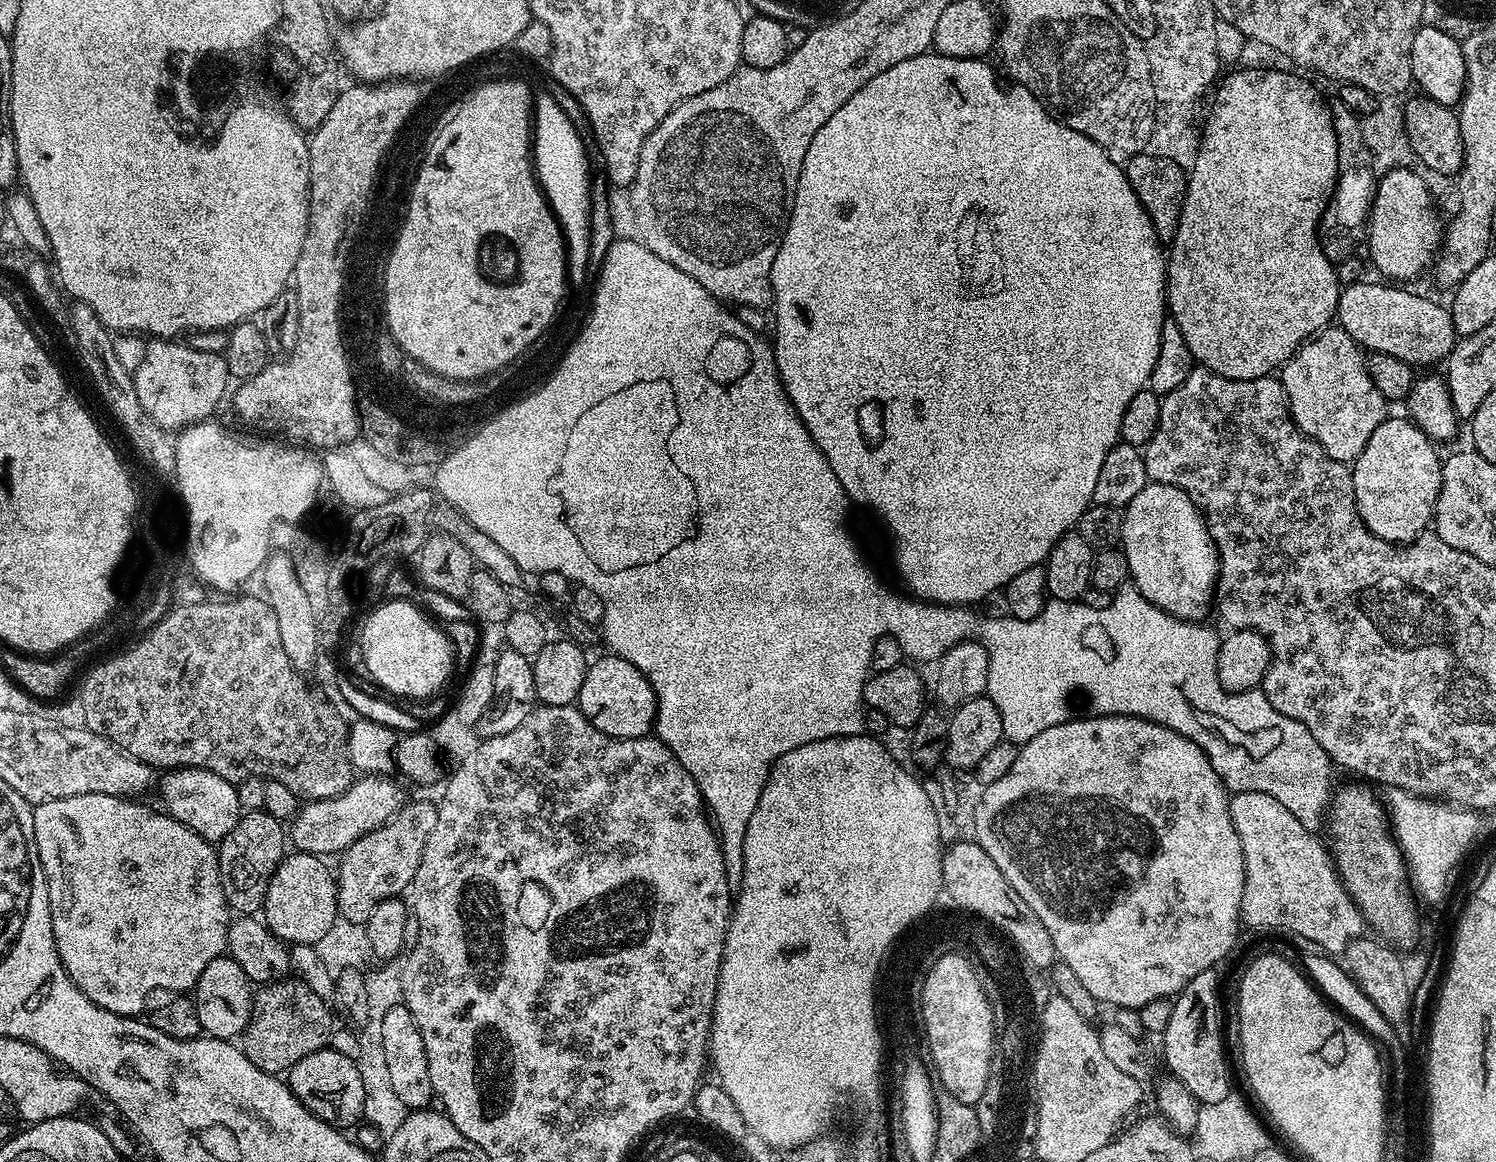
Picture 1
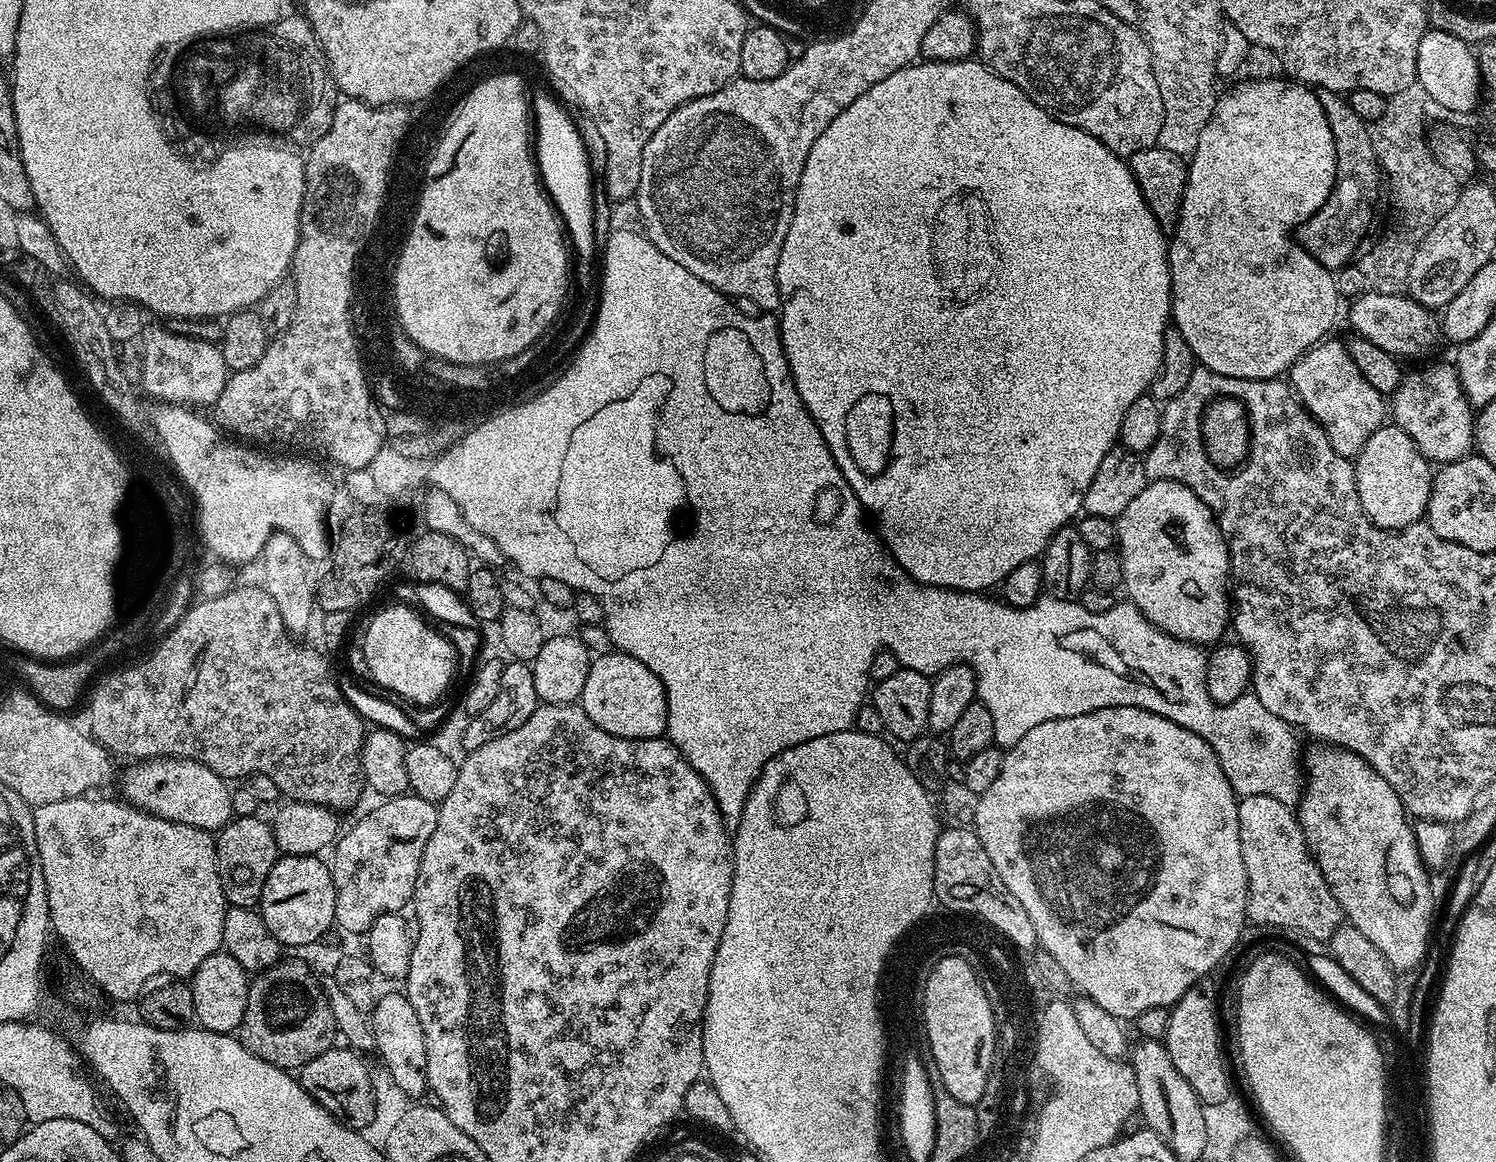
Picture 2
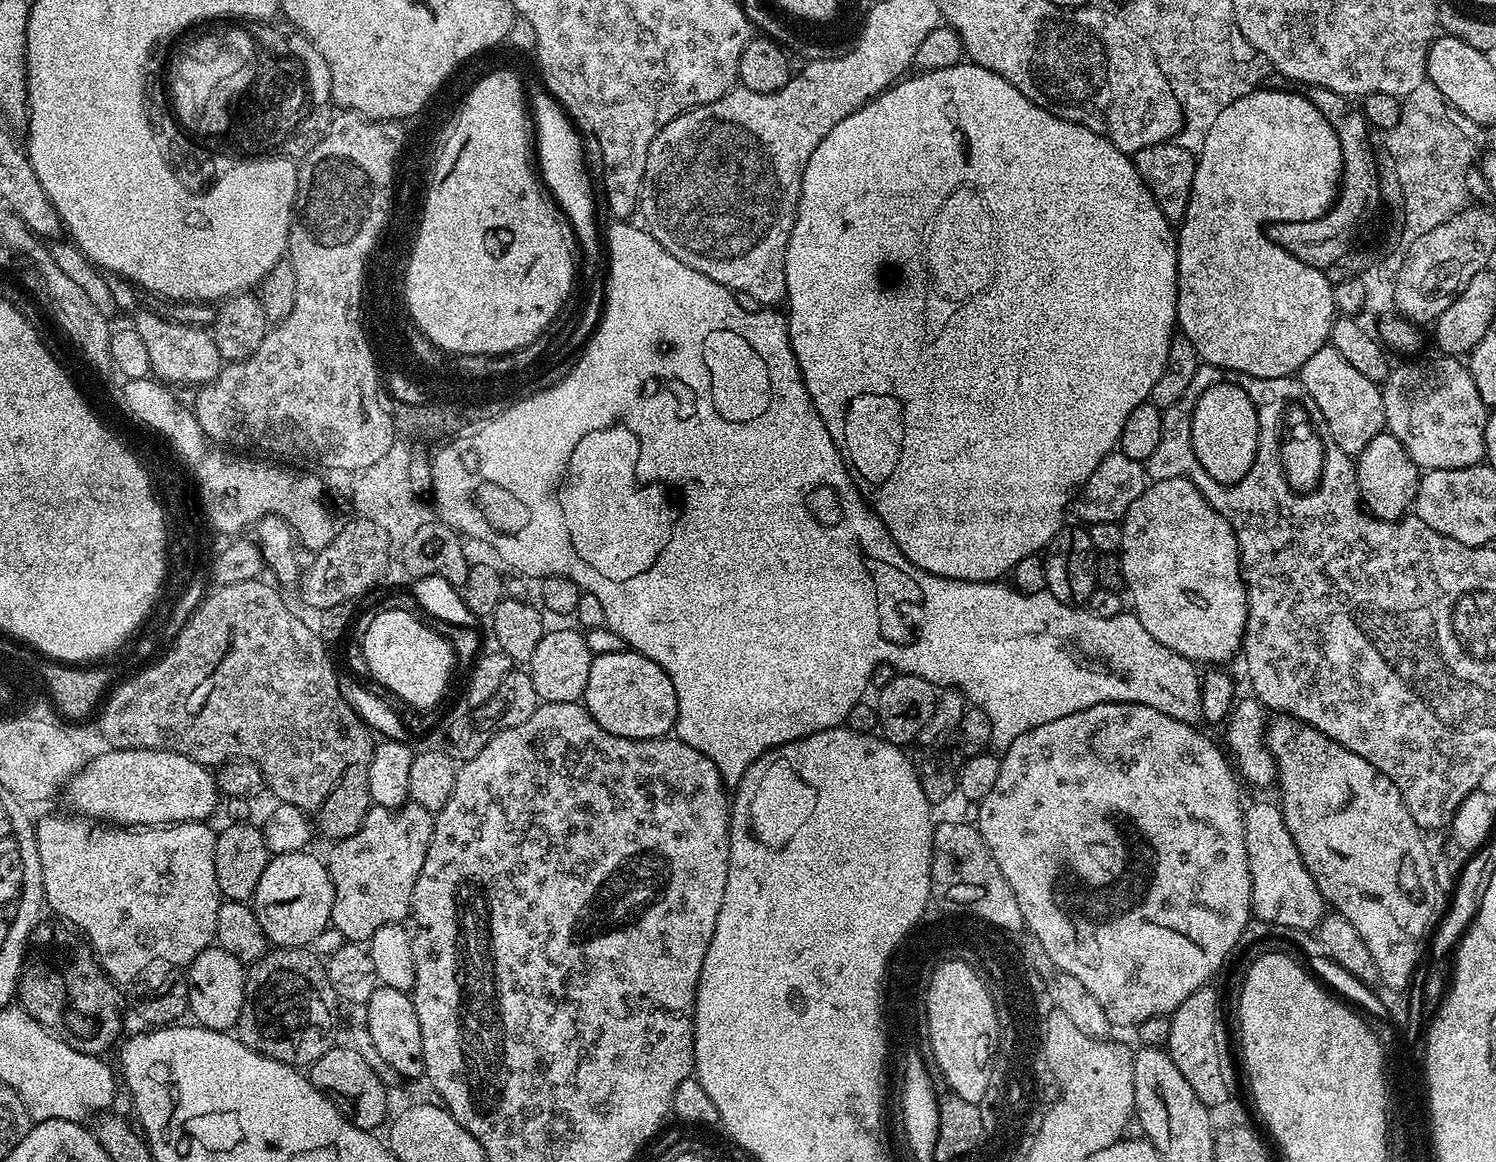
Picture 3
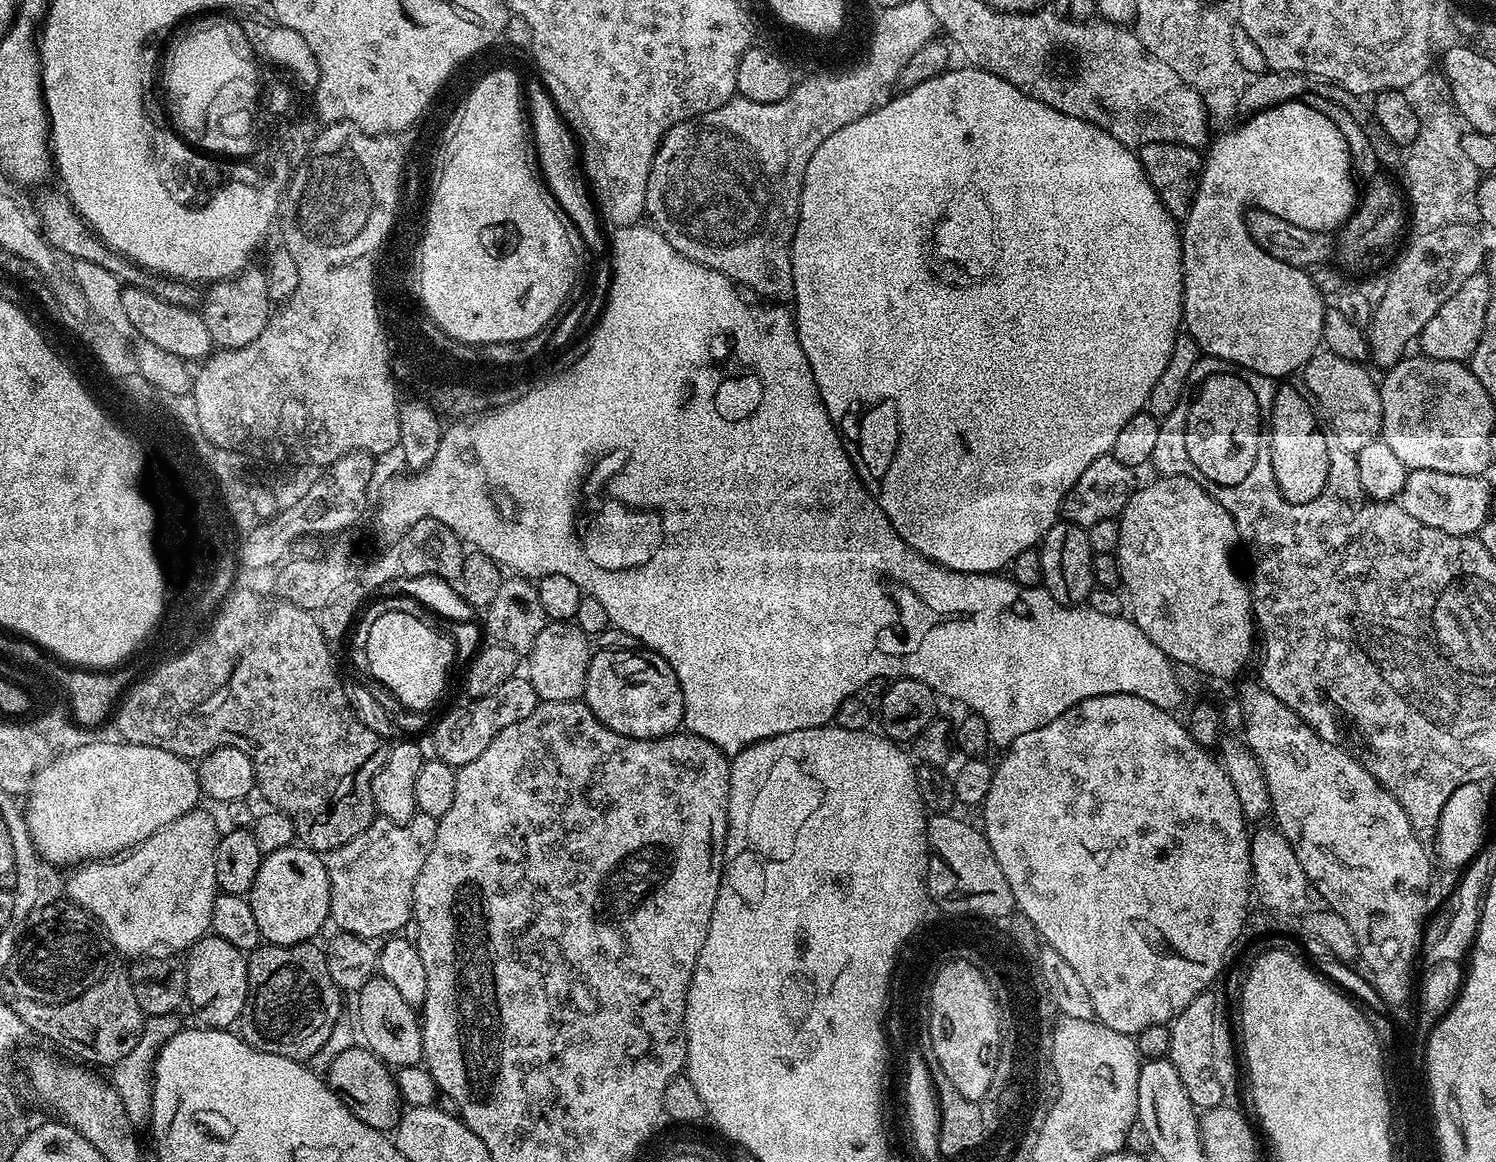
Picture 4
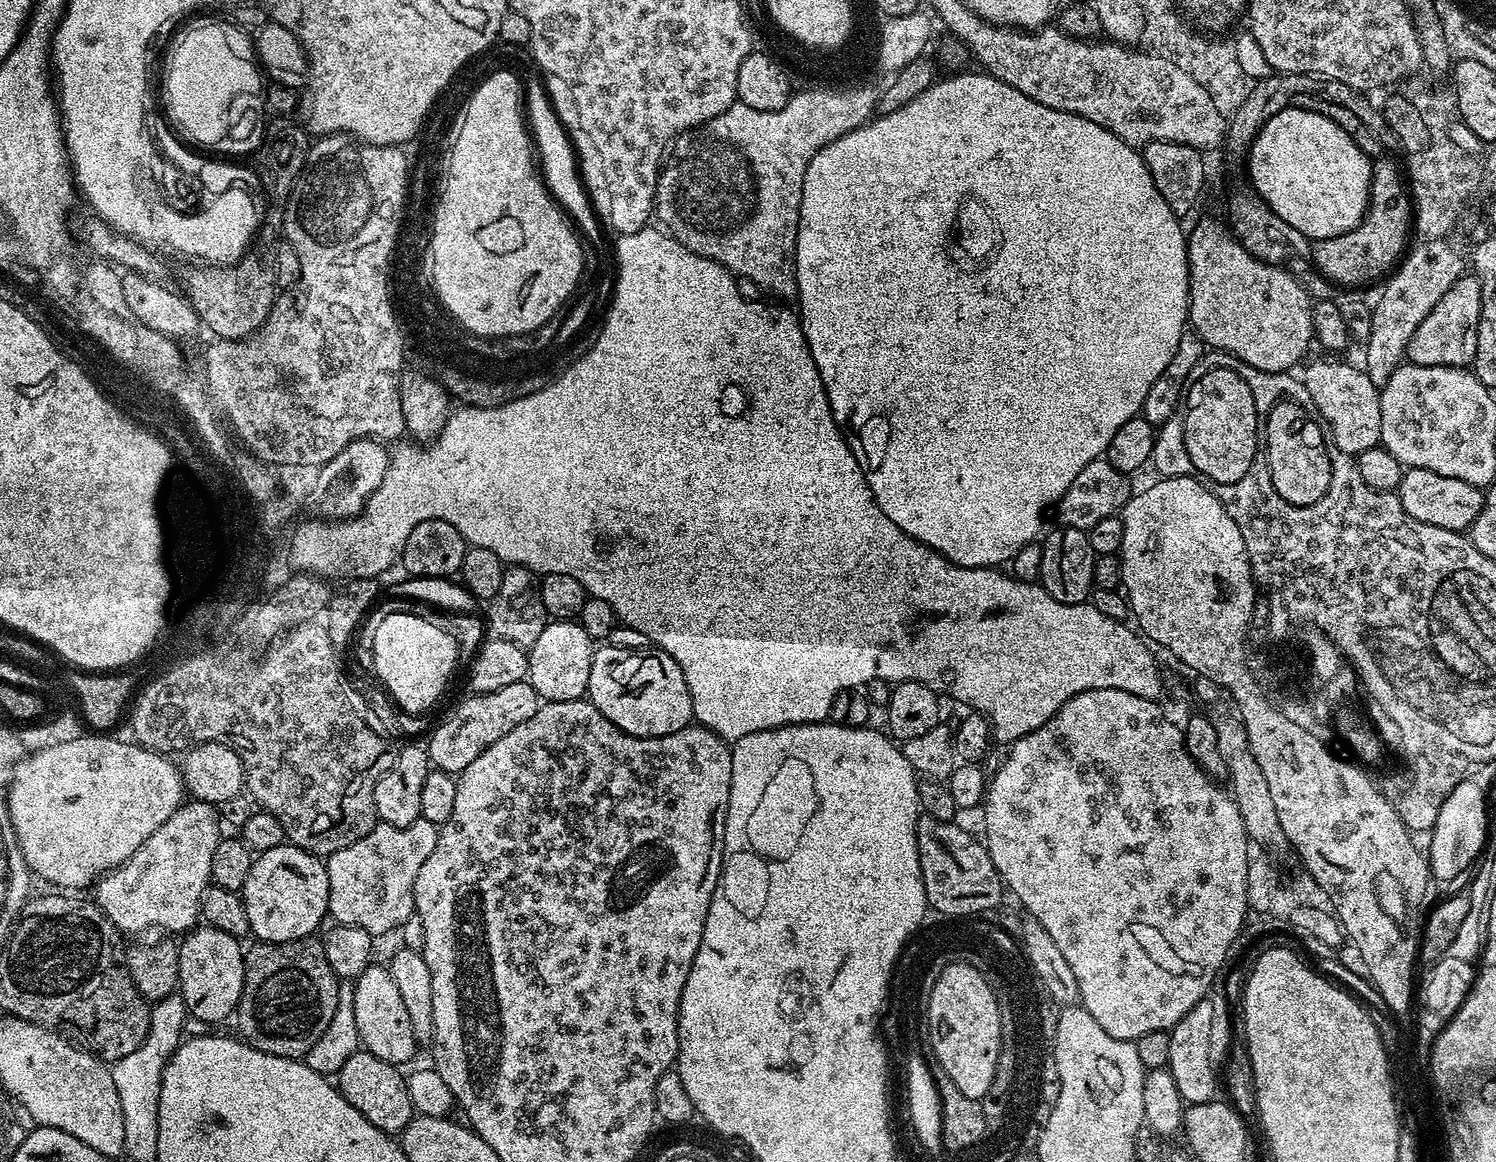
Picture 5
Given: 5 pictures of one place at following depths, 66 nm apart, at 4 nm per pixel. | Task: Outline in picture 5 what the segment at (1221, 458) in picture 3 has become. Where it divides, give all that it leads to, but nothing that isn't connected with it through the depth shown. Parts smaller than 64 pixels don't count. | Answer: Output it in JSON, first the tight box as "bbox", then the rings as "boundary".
{"bbox":[1184,368,1259,485],"boundary":[[[1232,368],[1214,369],[1189,385],[1184,406],[1184,444],[1195,473],[1215,485],[1244,478],[1256,460],[1259,428],[1257,405],[1248,384]]]}

